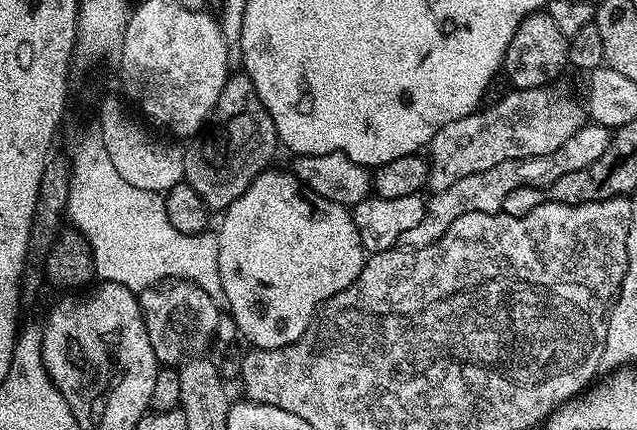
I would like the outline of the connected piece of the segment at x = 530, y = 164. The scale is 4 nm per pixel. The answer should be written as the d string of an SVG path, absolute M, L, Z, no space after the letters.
M583 124L577 132L568 136L568 140L564 140L564 144L560 144L560 148L544 156L504 160L497 162L492 168L484 168L484 172L472 172L472 176L464 176L464 180L456 180L452 188L429 195L424 220L420 220L416 228L404 232L401 245L413 248L432 244L437 238L444 236L444 232L448 232L452 220L460 220L460 216L468 212L499 213L504 199L508 197L508 192L512 192L512 188L517 186L545 188L560 180L560 176L568 176L568 172L580 172L580 168L588 168L588 164L593 164L595 160L600 160L600 156L604 156L604 148L608 148L611 137L612 130L606 126Z

